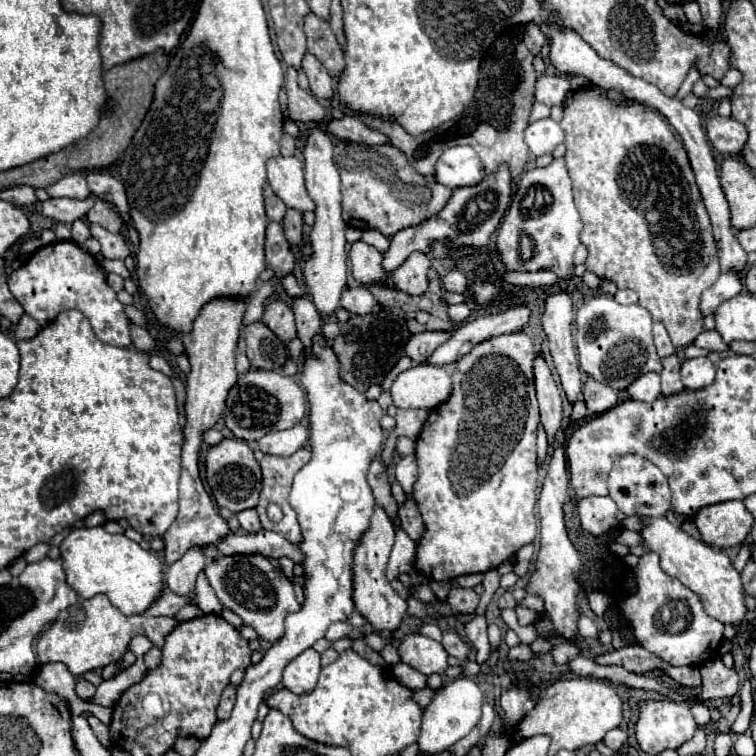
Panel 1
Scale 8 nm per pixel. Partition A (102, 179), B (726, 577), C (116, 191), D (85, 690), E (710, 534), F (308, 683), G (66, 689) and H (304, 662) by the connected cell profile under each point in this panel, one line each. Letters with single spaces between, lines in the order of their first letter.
A C
B
D
E
F H
G

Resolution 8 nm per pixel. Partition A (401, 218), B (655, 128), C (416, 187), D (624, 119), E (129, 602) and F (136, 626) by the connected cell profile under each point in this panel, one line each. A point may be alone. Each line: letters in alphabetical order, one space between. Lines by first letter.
A C
B D
E
F

